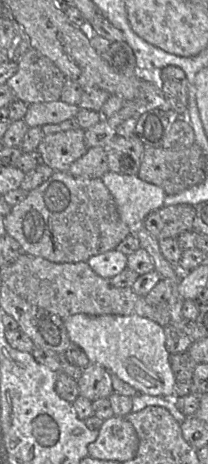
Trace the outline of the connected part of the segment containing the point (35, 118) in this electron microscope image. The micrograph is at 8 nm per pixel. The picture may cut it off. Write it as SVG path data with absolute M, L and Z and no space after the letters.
M60 100L28 104L28 110L23 120L29 128L43 127L76 118L78 110L77 105L70 105Z

